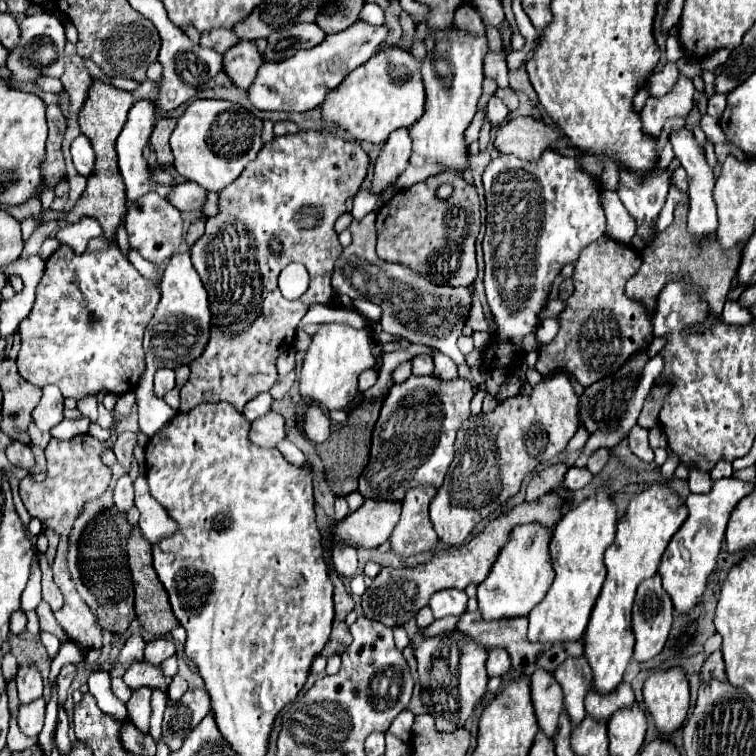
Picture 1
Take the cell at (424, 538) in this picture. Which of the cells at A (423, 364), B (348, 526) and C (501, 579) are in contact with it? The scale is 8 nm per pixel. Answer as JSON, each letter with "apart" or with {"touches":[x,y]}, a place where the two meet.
{"A":"apart","B":{"touches":[398,520]},"C":"apart"}

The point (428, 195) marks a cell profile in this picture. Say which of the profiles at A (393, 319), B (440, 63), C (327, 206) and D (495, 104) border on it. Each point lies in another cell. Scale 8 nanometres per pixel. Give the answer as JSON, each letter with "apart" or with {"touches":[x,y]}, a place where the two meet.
{"A":{"touches":[409,265]},"B":{"touches":[453,171]},"C":"apart","D":"apart"}

